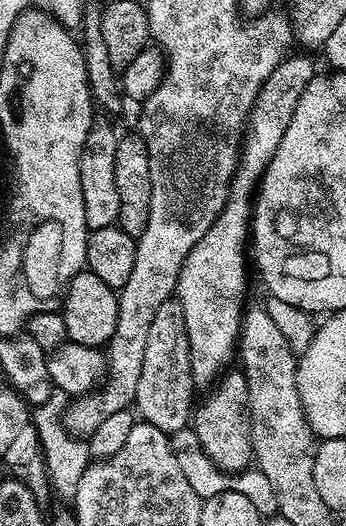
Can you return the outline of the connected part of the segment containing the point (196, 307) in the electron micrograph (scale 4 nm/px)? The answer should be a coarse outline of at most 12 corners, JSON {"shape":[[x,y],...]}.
{"shape":[[288,56],[263,81],[213,227],[181,267],[196,386],[232,364],[247,293],[249,222],[301,91]]}

